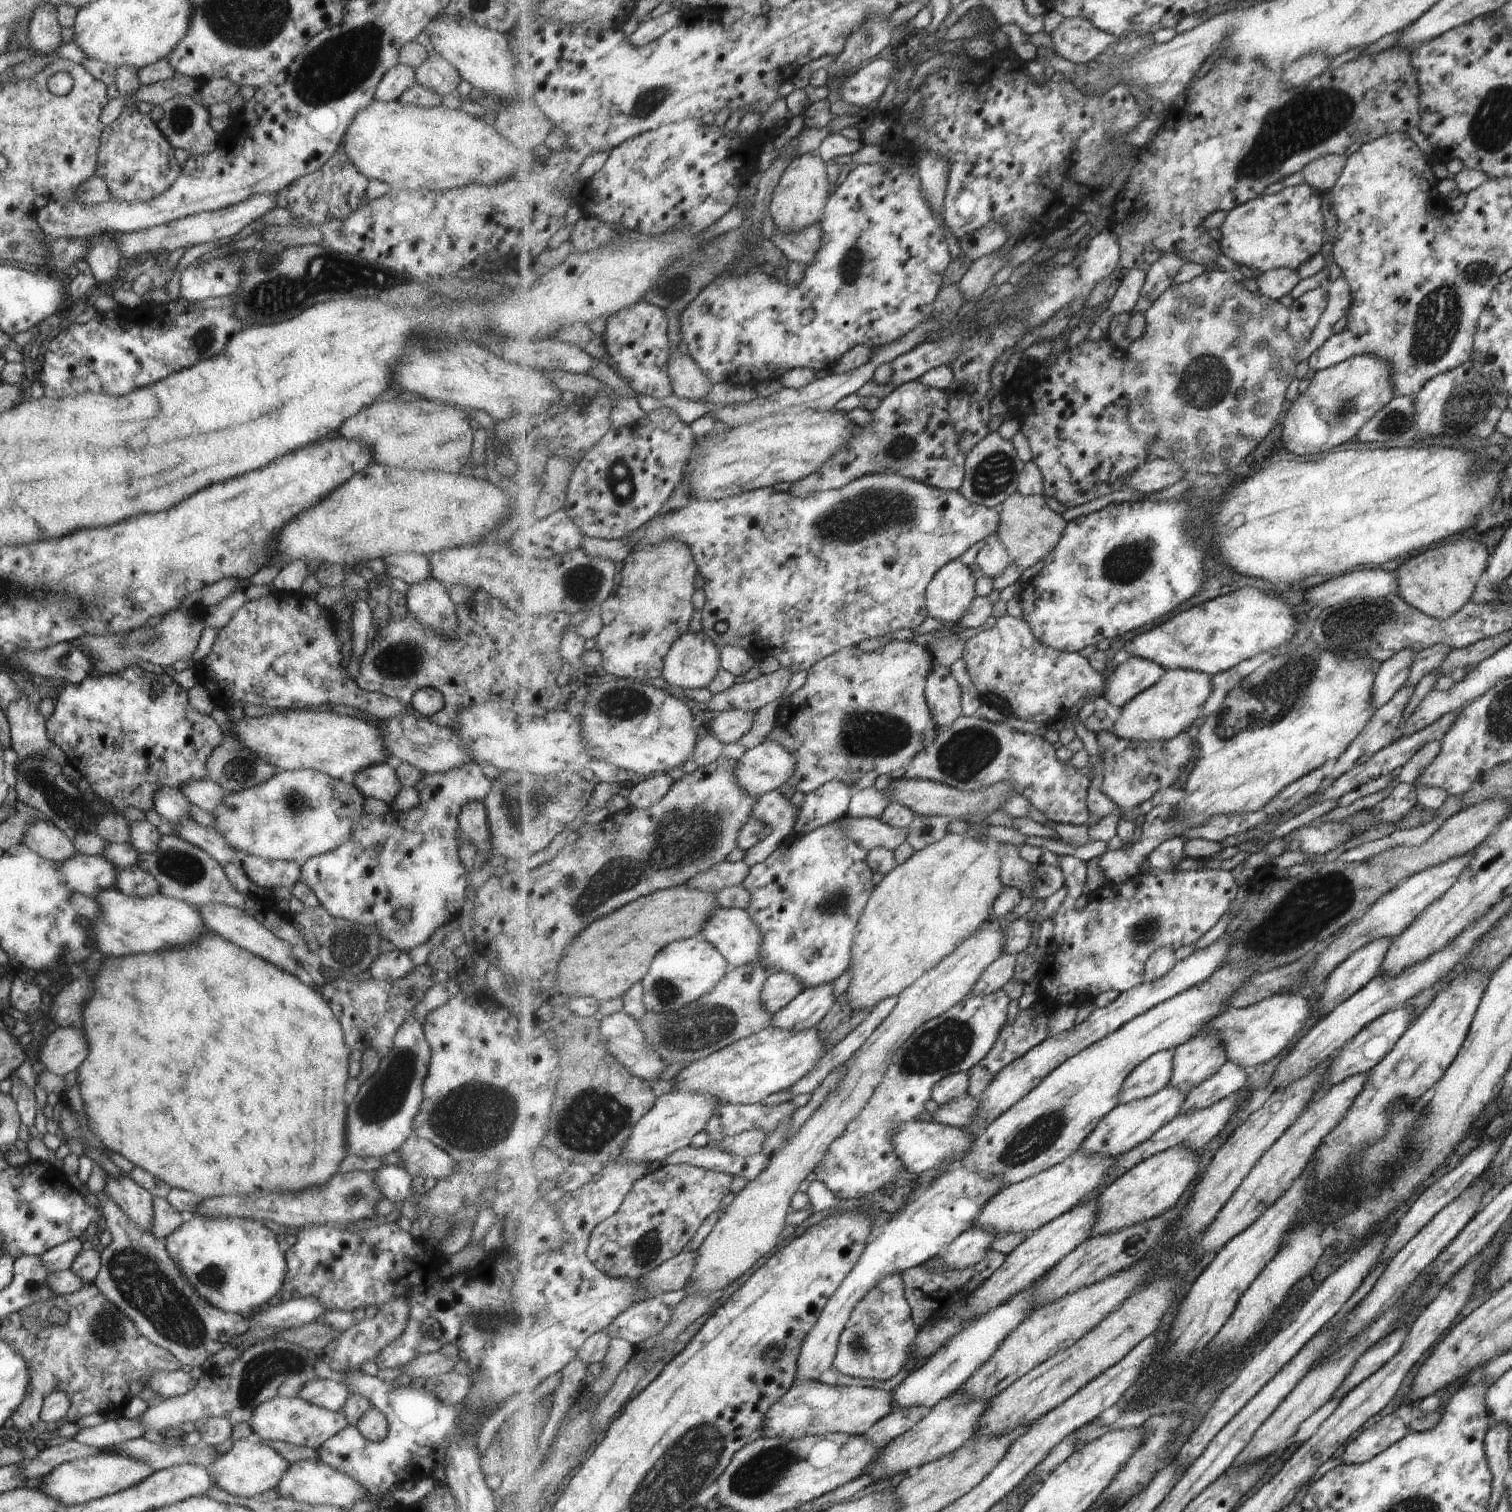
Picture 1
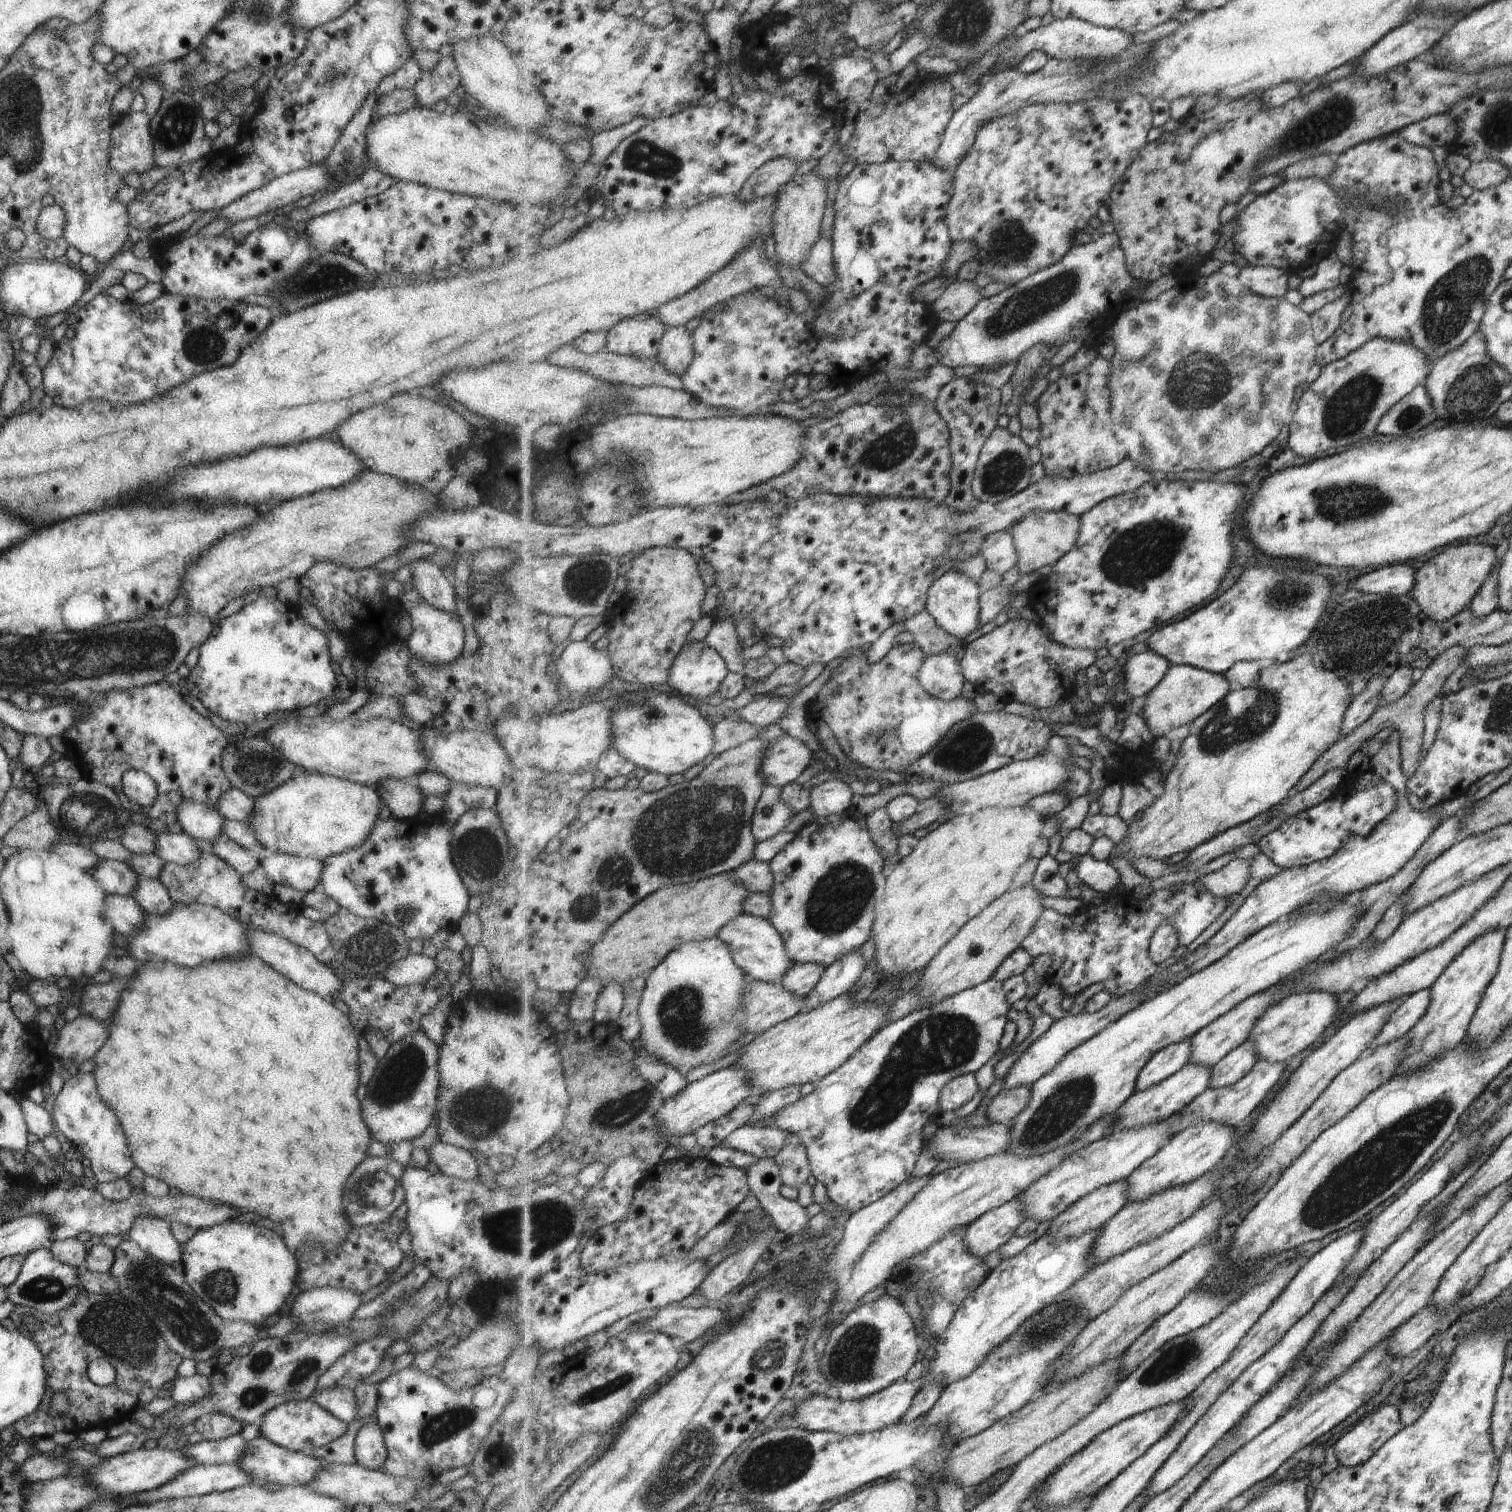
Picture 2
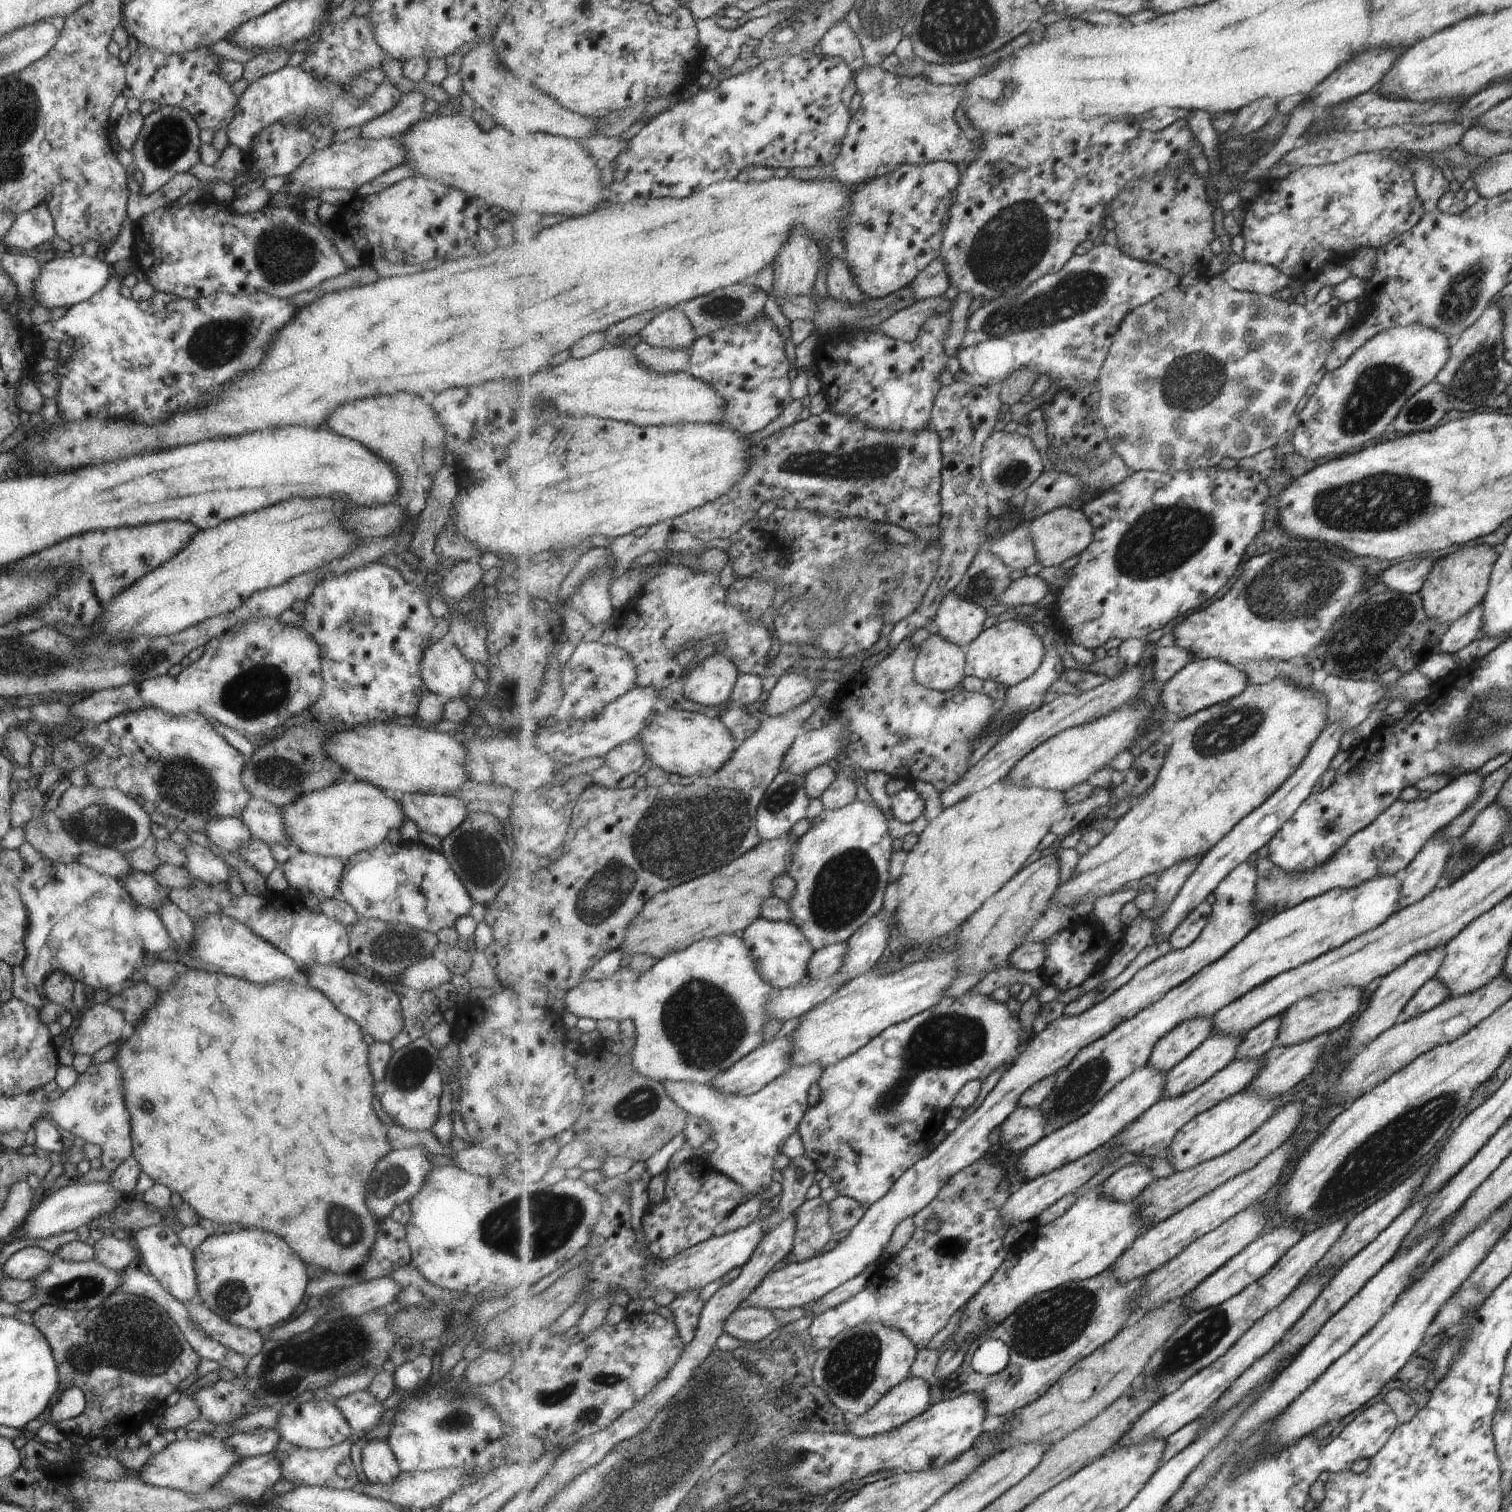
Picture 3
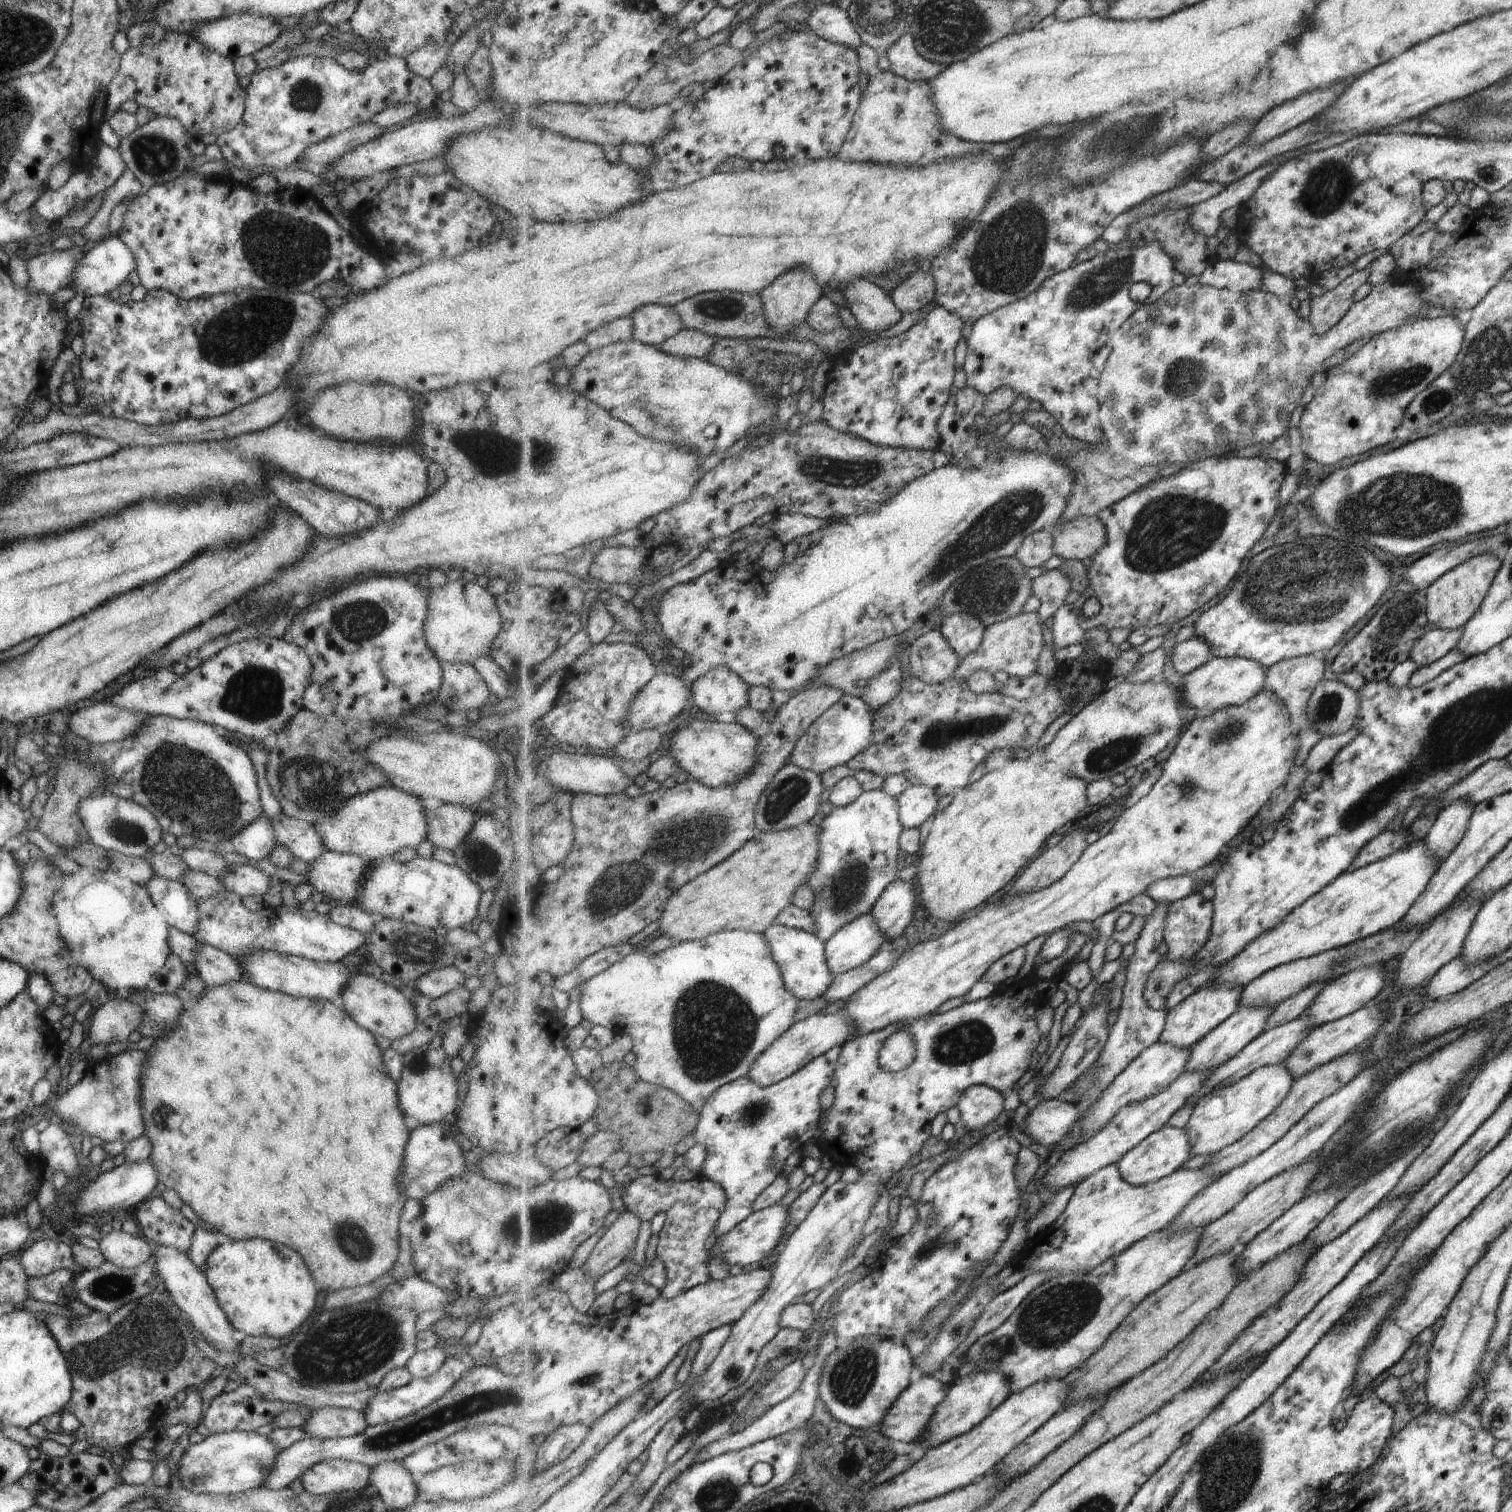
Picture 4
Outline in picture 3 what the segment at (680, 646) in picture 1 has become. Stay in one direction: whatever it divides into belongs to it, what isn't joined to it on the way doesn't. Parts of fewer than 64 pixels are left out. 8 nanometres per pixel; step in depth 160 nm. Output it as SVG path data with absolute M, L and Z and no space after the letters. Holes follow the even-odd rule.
M714 653L684 673L682 694L703 706L730 702L740 670L725 655Z

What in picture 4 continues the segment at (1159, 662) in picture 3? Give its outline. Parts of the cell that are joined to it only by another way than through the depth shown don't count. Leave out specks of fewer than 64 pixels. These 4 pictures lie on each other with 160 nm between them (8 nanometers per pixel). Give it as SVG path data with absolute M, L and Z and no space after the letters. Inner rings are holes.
M1193 636L1179 643L1171 652L1173 667L1179 674L1189 674L1213 658L1212 646L1205 640Z

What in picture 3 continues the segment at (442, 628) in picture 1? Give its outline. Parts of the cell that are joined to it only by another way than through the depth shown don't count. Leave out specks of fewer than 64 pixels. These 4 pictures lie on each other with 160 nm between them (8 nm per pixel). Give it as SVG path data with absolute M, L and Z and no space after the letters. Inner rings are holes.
M449 636L441 637L424 648L418 660L420 679L424 682L427 691L436 694L440 700L452 701L468 694L469 685L474 673L472 664L463 658L462 652Z

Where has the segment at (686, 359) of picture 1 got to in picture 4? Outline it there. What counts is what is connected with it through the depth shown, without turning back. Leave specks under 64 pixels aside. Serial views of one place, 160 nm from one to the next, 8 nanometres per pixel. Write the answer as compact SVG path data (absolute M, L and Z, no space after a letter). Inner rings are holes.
M645 305L631 317L634 320L634 339L654 347L667 342L685 328L676 308L667 305Z

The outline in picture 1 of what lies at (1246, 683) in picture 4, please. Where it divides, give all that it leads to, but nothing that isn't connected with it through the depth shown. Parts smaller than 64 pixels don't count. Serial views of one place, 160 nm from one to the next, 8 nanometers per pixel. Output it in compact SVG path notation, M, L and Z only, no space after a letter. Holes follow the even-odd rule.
M1175 669L1168 670L1155 686L1132 698L1122 706L1119 718L1113 722L1113 732L1122 739L1130 741L1166 741L1178 737L1189 724L1193 724L1203 702L1211 696L1213 675L1199 671Z

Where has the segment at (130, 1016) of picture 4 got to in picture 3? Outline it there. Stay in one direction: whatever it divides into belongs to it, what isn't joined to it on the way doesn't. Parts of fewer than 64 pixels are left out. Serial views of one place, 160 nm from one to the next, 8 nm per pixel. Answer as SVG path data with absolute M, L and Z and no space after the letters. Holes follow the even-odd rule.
M105 1003L91 1005L78 1016L73 1031L71 1048L77 1054L93 1055L99 1048L122 1036L122 1014Z

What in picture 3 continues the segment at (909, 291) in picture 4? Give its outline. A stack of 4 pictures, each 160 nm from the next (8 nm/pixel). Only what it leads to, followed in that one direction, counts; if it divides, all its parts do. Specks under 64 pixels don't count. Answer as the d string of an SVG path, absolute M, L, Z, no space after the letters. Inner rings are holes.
M943 258L935 259L911 284L918 300L932 299L949 290L950 274Z

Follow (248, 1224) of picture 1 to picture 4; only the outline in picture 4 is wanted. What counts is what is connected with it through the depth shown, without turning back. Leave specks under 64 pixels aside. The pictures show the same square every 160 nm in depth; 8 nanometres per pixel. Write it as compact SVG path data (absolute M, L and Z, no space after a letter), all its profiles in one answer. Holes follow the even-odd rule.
M229 1239L211 1250L201 1269L219 1308L240 1336L281 1340L295 1330L315 1306L315 1282L299 1254L269 1240Z

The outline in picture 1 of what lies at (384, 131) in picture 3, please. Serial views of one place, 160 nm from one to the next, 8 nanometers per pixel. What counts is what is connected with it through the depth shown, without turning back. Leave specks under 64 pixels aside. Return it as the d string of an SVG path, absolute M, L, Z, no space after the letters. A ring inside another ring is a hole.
M430 48L429 56L430 59L423 61L414 68L415 82L440 95L446 95L451 91L455 91L455 87L461 82L460 74L441 55L438 55L437 51Z

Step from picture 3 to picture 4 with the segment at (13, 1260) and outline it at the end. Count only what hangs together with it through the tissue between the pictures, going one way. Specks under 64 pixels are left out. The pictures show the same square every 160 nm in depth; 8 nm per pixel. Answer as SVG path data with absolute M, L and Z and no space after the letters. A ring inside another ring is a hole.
M57 1238L35 1239L17 1258L29 1277L40 1277L57 1269L75 1268L70 1245L59 1242Z

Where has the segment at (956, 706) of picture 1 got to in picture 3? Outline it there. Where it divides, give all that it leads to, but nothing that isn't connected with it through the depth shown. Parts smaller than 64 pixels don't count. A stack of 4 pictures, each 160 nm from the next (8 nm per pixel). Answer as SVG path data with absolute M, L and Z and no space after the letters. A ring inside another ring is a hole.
M934 632L920 648L919 656L914 659L914 675L923 686L934 691L946 693L957 689L966 677L966 653L959 645L948 641Z

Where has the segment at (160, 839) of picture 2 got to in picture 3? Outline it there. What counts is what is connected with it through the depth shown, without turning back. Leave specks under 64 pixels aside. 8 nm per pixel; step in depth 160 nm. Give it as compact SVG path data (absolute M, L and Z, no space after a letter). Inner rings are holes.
M196 843L181 846L185 853L184 866L194 877L208 883L227 883L229 870L218 856L209 851L208 847Z

